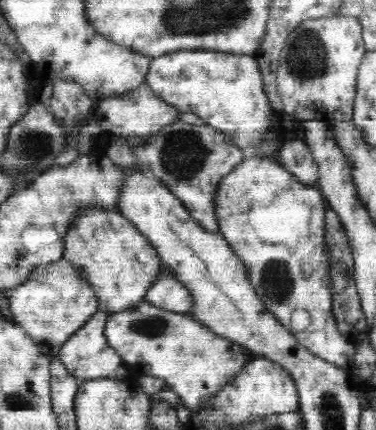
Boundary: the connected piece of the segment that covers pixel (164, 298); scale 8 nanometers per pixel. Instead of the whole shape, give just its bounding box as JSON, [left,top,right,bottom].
[145,271,193,313]

